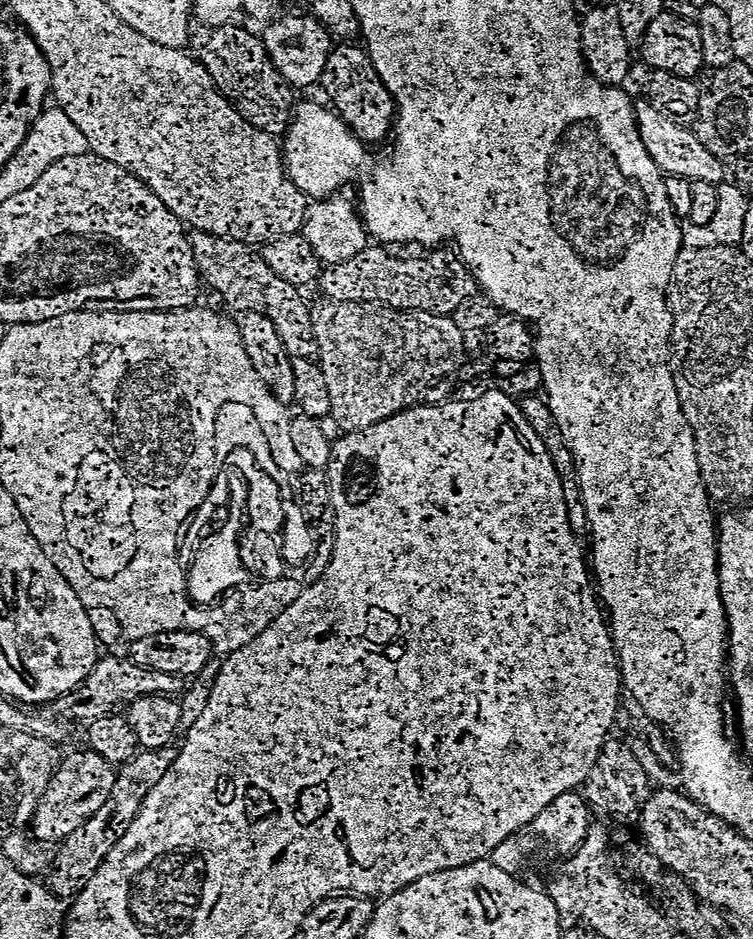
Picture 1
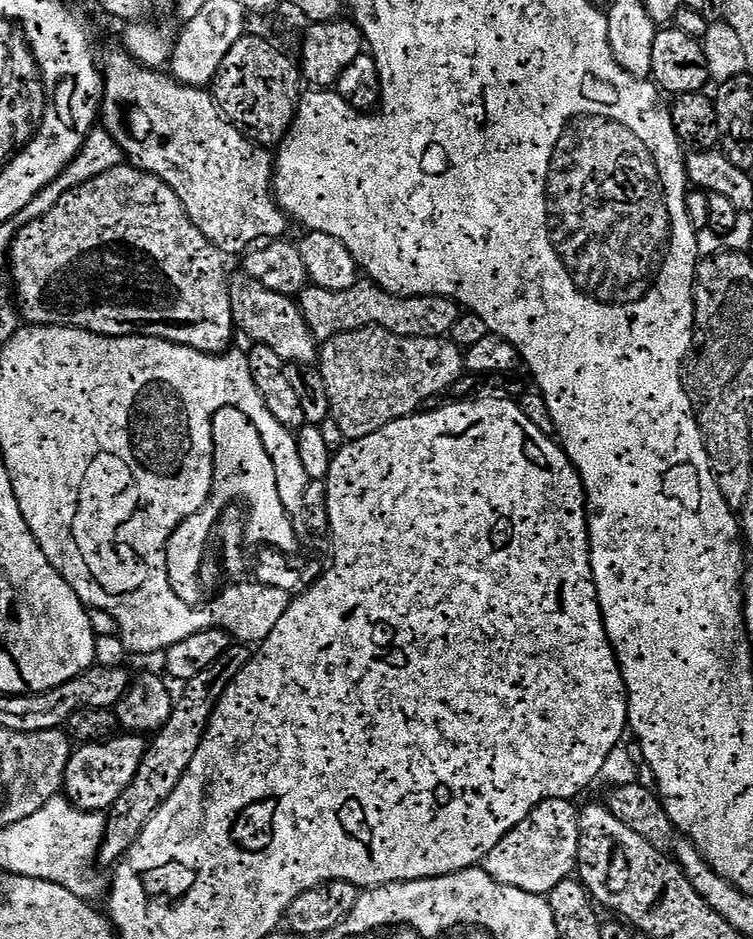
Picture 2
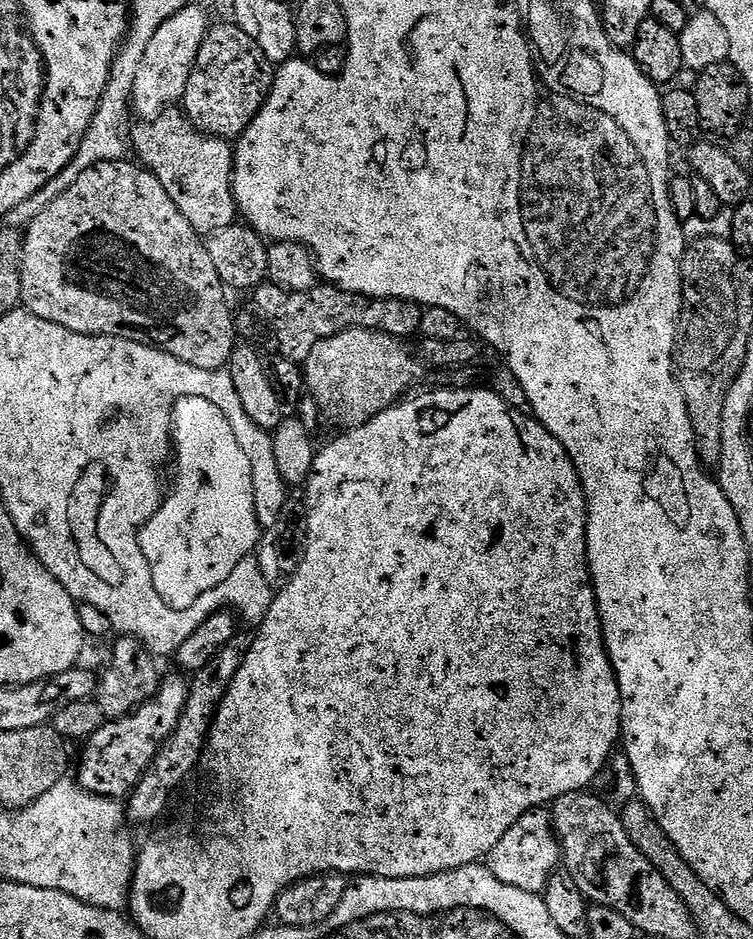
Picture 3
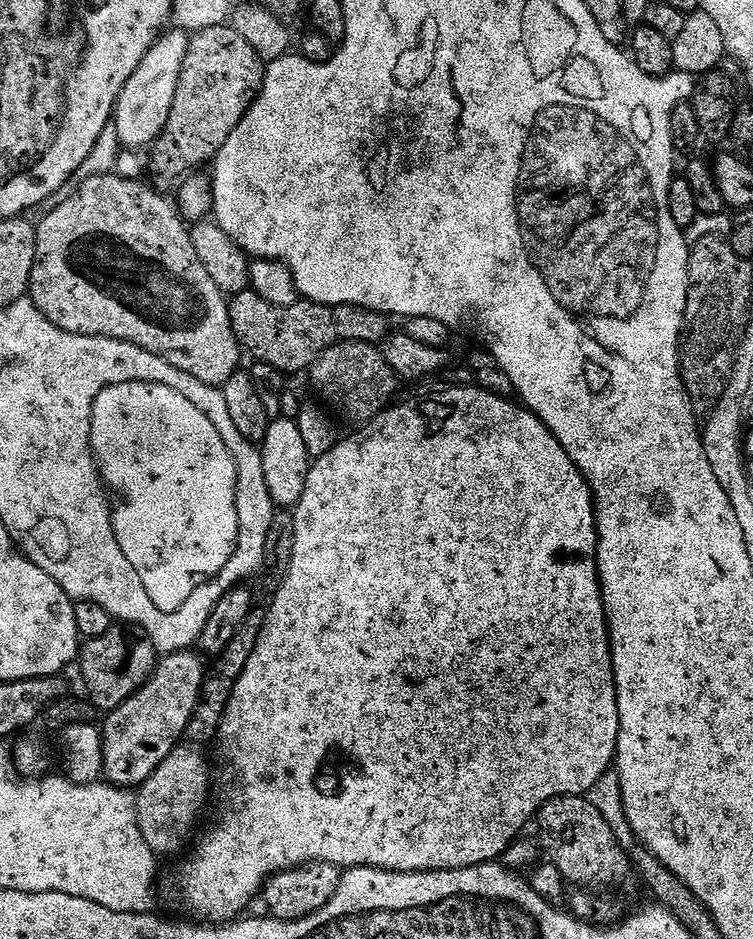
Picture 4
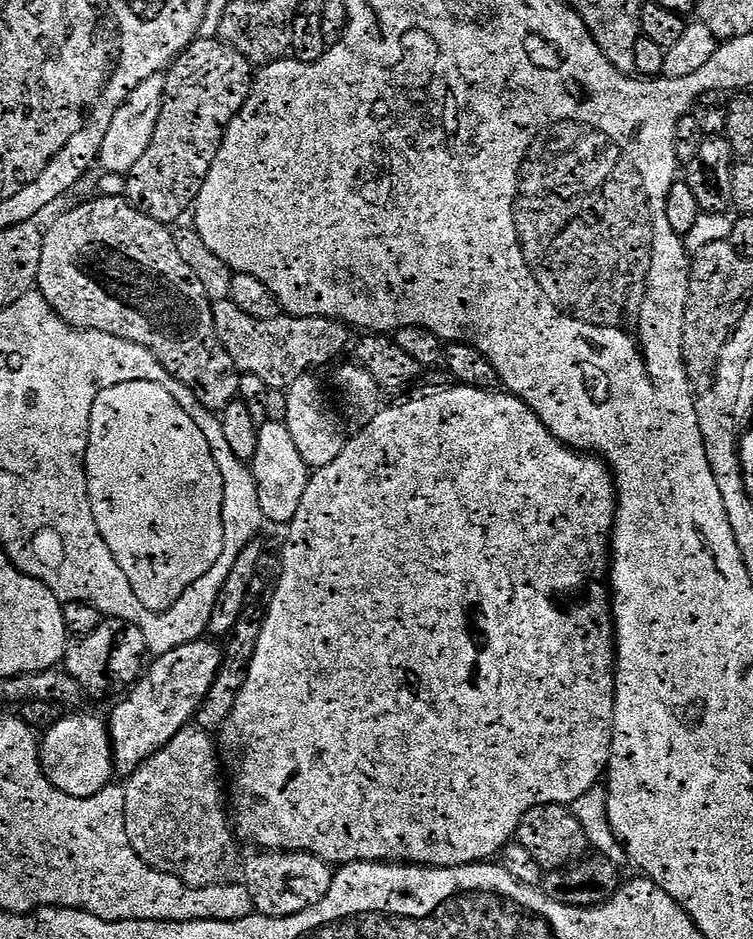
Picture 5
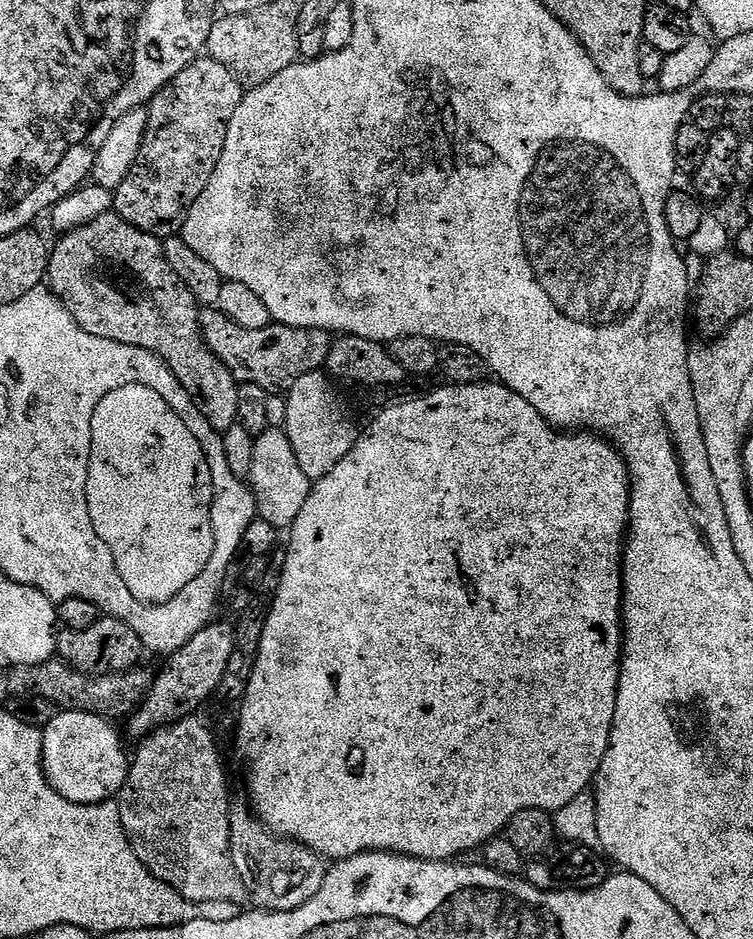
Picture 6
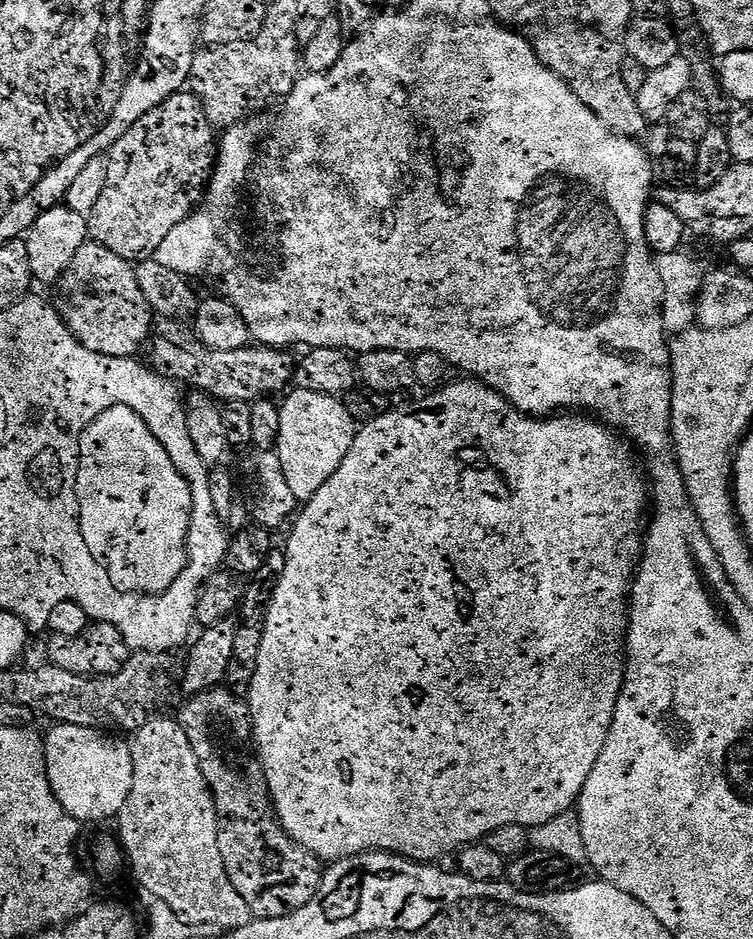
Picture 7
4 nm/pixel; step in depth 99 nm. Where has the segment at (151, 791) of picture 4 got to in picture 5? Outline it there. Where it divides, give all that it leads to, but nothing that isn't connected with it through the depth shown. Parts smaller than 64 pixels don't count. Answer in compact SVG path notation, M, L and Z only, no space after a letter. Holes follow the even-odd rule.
M195 726L174 734L162 750L151 756L135 774L127 777L122 784L126 798L126 838L130 838L130 846L134 846L138 858L162 874L174 874L174 878L192 888L204 888L213 883L219 877L216 875L232 844L232 832L234 836L234 828L226 811L226 792L220 789L220 780L222 784L222 764L218 759L217 745L209 733Z

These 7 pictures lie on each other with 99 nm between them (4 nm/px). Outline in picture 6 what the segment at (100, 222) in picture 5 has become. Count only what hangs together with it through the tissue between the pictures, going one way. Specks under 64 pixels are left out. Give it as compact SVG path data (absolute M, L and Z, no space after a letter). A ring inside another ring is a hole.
M105 214L94 217L89 224L84 224L81 228L74 229L73 232L63 233L59 239L60 241L57 242L56 248L54 244L48 258L46 284L50 291L64 303L66 310L74 318L74 322L78 322L78 326L82 330L86 330L86 334L90 334L91 336L106 338L110 342L122 342L126 346L141 347L142 350L152 351L154 354L160 356L178 382L191 394L197 409L202 412L202 417L206 418L206 422L210 424L215 432L223 434L230 430L231 427L236 426L238 424L236 415L238 414L238 390L240 389L240 384L232 377L232 371L205 344L204 336L200 332L200 308L196 303L196 299L188 293L187 288L180 283L180 279L170 270L170 266L164 257L164 245L161 237L151 232L144 232L140 228L130 226L120 216Z

